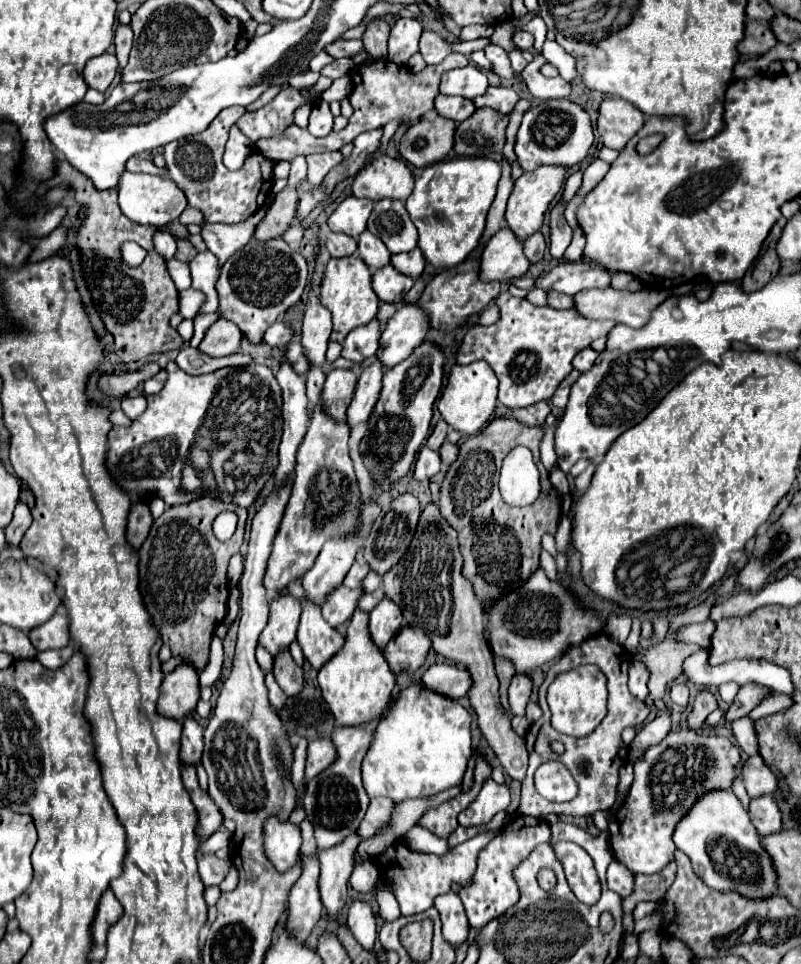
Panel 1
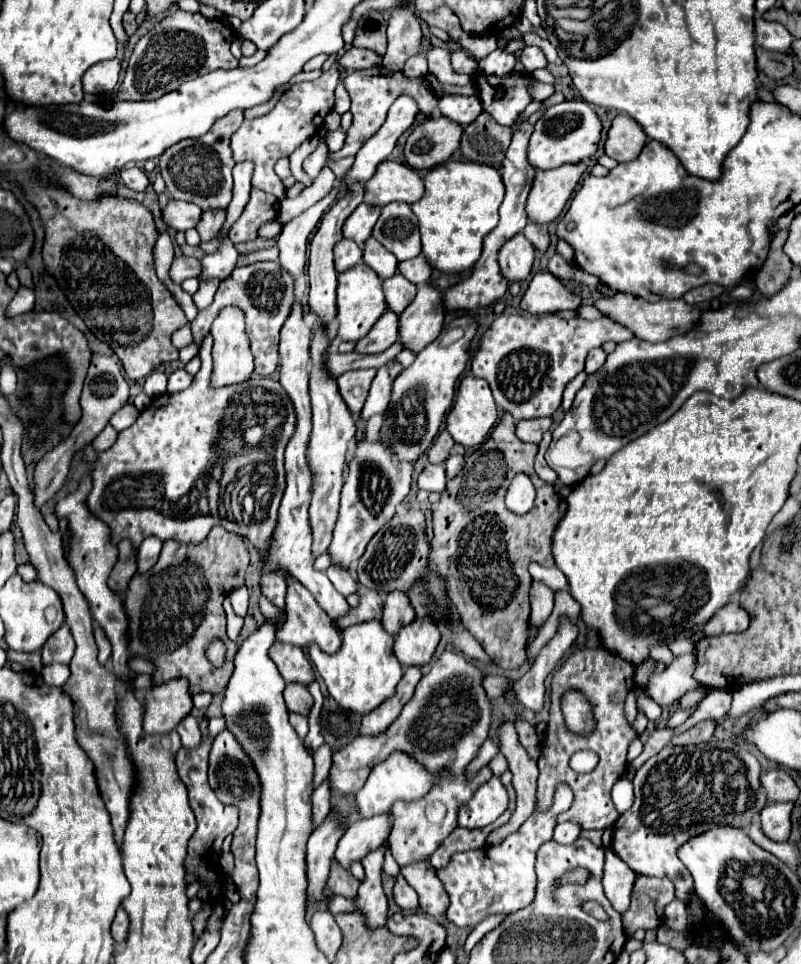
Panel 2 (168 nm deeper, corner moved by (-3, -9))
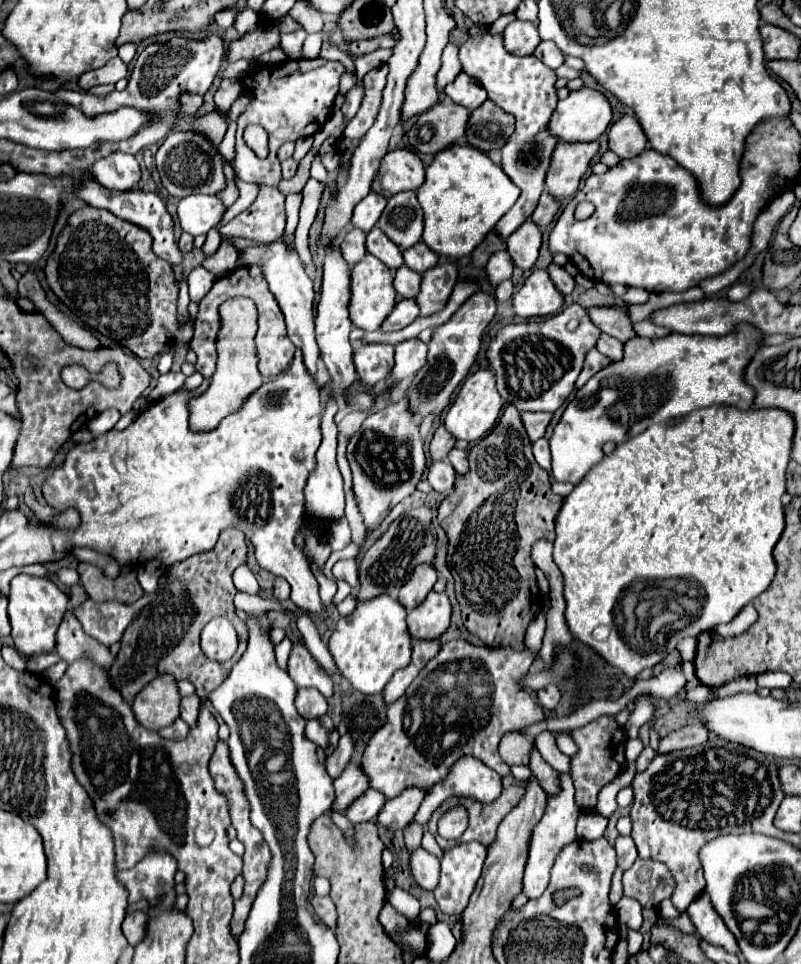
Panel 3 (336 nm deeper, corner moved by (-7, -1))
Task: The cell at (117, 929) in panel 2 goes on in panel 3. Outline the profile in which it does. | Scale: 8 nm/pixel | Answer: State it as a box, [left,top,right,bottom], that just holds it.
[123,913,149,945]

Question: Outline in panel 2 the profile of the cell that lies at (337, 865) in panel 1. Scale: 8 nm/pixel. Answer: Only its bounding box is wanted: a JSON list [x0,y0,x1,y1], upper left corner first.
[335,815,393,869]

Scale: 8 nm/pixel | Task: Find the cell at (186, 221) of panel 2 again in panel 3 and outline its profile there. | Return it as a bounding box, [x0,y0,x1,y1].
[179,195,225,235]

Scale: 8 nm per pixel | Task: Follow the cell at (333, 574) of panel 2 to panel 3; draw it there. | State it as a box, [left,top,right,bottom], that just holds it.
[333,559,359,589]

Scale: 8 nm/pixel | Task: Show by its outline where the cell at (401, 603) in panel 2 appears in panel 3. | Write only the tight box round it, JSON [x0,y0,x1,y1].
[399,563,437,611]

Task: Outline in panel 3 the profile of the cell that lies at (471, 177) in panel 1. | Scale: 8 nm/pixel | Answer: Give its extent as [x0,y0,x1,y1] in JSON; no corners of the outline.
[417,145,519,255]

